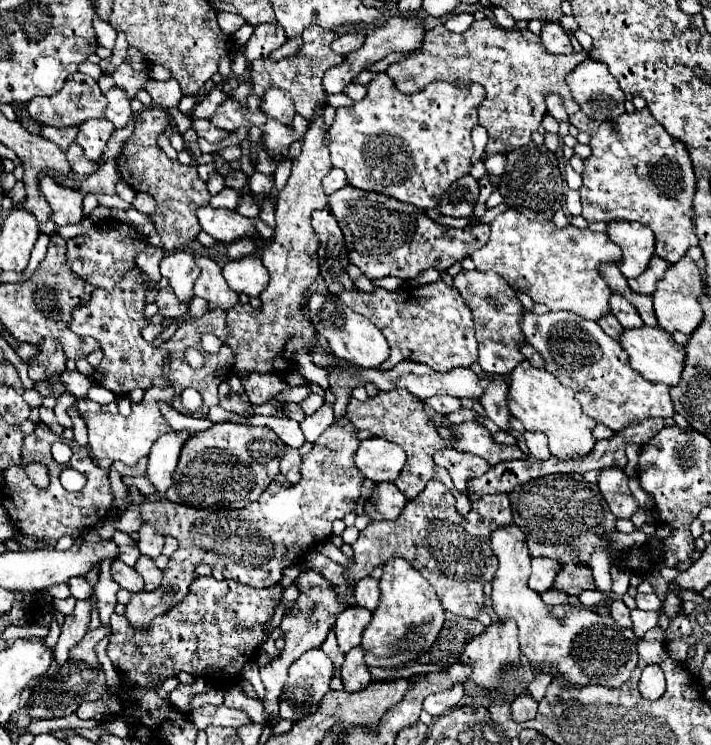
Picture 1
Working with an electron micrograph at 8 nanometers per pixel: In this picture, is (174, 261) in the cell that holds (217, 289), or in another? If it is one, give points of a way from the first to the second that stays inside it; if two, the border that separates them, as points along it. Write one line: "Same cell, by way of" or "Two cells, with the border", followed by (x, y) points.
Two cells, with the border (195, 257), (195, 263), (198, 265), (198, 268), (200, 269), (199, 278), (196, 280), (196, 283), (193, 287), (195, 295)

